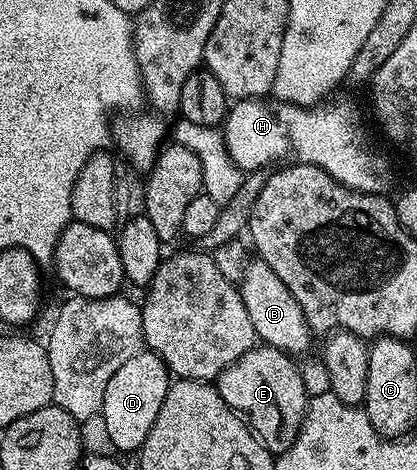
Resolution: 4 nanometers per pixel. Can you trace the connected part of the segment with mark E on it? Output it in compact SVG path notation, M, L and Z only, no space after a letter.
M255 346L250 348L240 358L236 358L236 362L229 364L218 375L216 387L220 398L224 398L224 402L228 402L230 409L241 415L242 419L250 425L250 431L271 452L275 454L287 452L294 445L294 439L298 436L298 431L302 428L302 419L306 413L308 397L306 395L301 367L287 353L269 346Z

